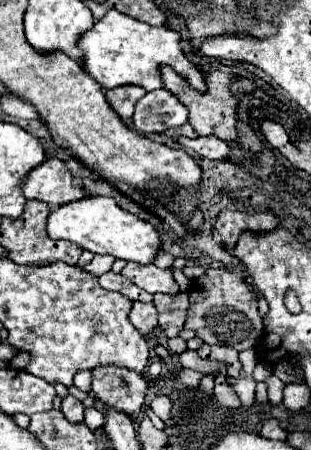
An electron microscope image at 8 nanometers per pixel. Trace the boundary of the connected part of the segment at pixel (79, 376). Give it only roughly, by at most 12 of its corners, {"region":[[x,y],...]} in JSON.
{"region":[[89,370],[76,373],[73,385],[81,391],[91,389],[92,373]]}

